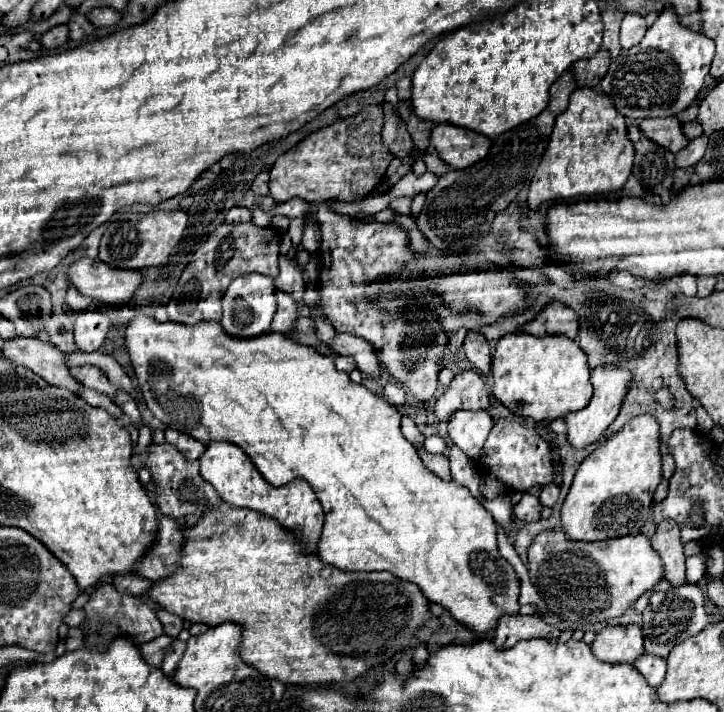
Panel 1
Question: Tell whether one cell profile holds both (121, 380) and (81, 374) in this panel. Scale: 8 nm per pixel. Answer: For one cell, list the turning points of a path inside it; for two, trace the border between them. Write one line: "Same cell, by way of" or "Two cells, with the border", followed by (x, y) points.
Two cells, with the border (70, 368), (81, 365), (97, 366), (99, 369), (102, 369), (102, 372), (106, 373), (106, 376), (109, 378), (109, 381), (117, 389)

